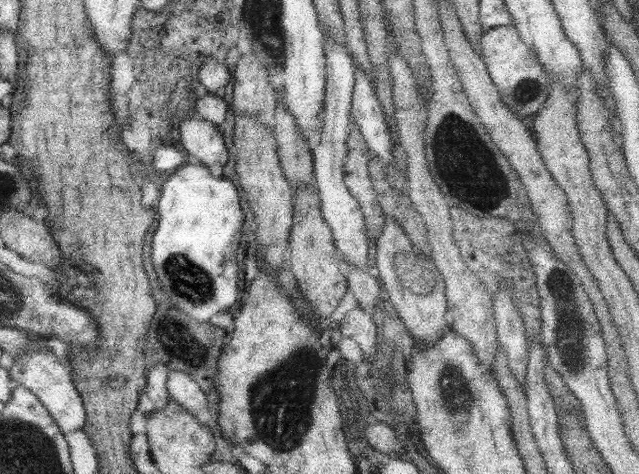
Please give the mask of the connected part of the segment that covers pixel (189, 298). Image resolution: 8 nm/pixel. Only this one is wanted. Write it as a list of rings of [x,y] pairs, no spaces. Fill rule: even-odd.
[[[183,165],[179,166],[170,174],[164,176],[164,182],[159,187],[159,196],[155,201],[157,207],[157,228],[153,233],[151,240],[151,261],[153,261],[153,269],[157,274],[161,290],[163,290],[168,296],[169,301],[185,315],[188,315],[191,319],[198,321],[199,323],[207,323],[208,319],[215,315],[217,311],[221,310],[233,310],[235,301],[237,300],[237,275],[239,275],[239,267],[236,258],[237,243],[239,237],[239,230],[241,229],[241,224],[243,223],[244,216],[241,213],[239,203],[241,200],[237,196],[237,191],[230,180],[227,180],[224,176],[219,178],[213,177],[209,172],[209,168],[204,165]]]

